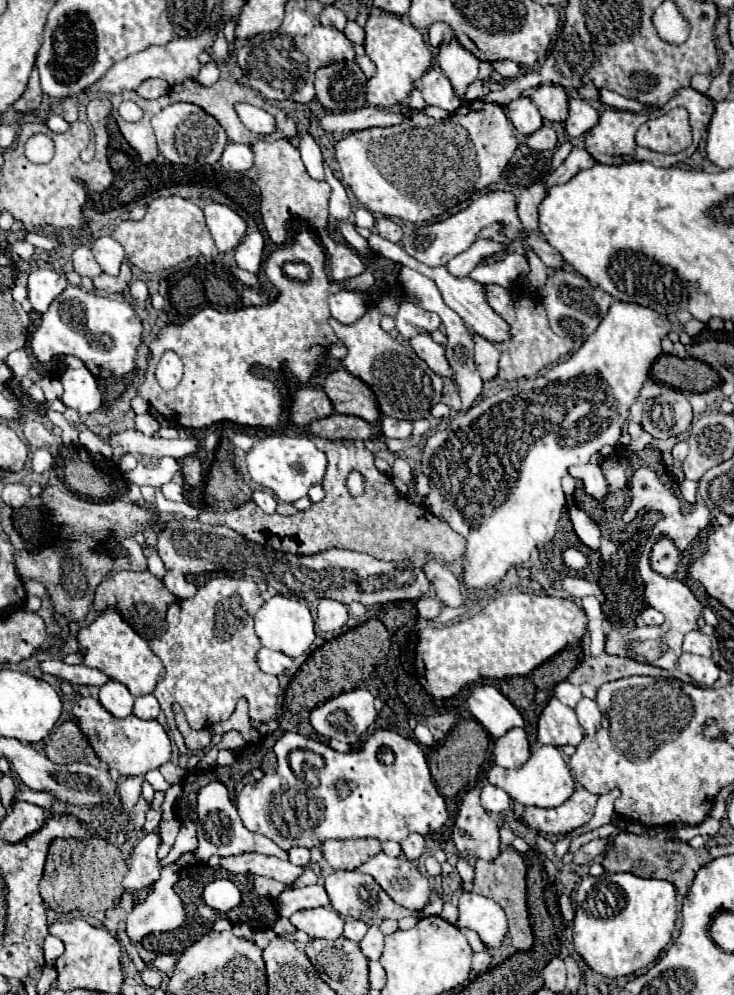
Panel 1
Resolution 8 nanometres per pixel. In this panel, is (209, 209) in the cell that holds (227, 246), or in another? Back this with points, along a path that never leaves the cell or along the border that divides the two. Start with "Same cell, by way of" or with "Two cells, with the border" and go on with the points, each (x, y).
Same cell, by way of (222, 223)

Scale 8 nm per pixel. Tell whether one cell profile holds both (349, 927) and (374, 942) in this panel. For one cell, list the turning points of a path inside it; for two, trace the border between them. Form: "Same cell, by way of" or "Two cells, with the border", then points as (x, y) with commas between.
Two cells, with the border (359, 943), (360, 940), (362, 940), (362, 938), (366, 935), (366, 932), (368, 932), (370, 923)

